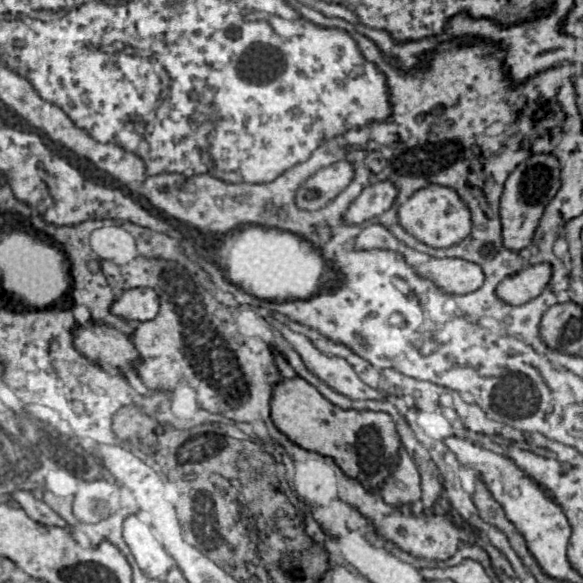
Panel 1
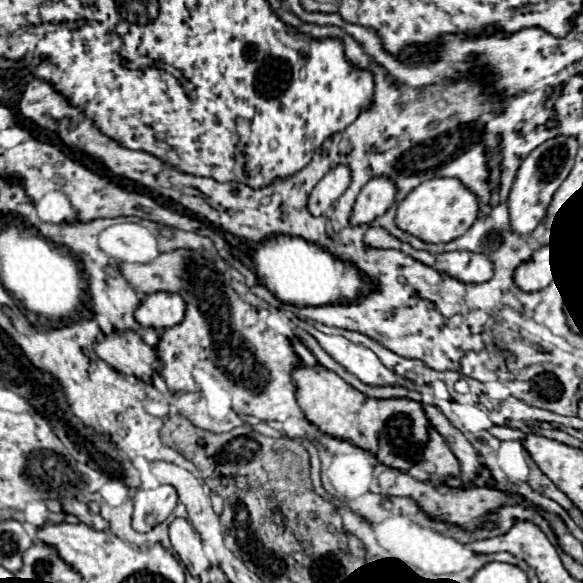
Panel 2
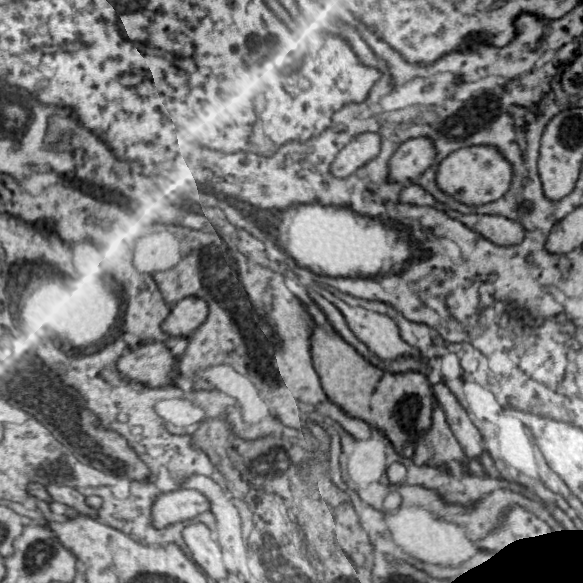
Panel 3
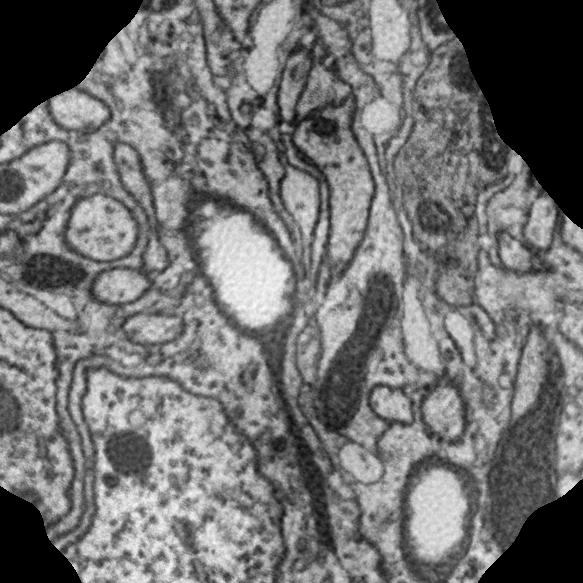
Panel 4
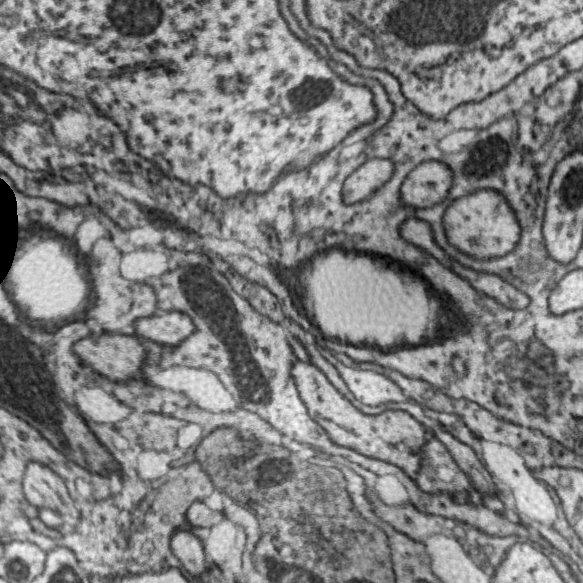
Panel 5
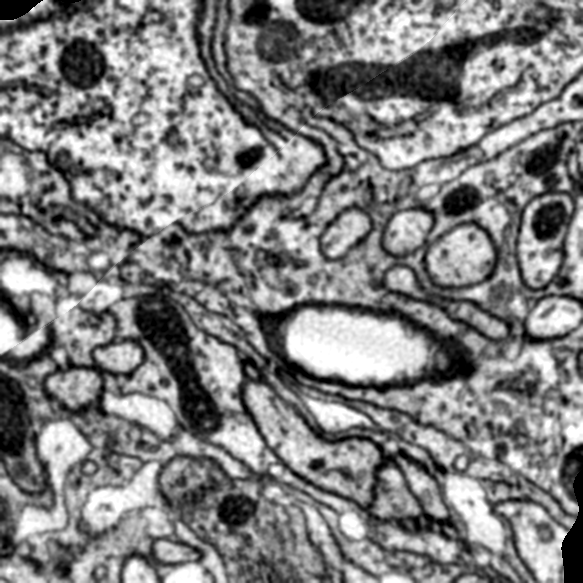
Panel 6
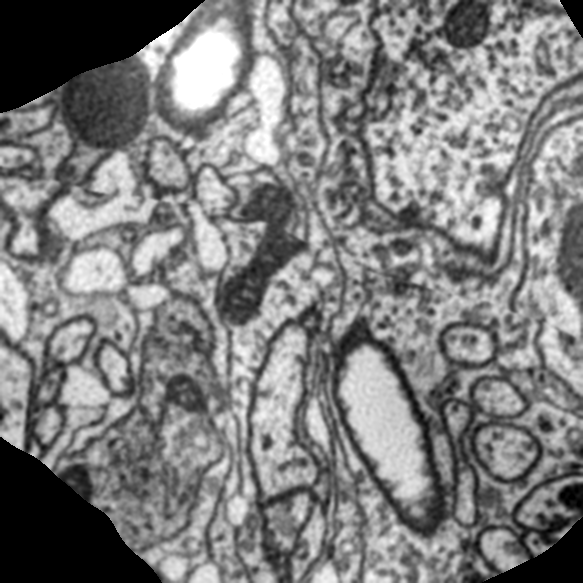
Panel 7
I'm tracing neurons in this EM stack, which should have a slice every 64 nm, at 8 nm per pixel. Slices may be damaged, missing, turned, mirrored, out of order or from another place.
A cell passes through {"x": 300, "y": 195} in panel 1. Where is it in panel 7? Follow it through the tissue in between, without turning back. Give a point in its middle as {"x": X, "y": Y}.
{"x": 474, "y": 347}

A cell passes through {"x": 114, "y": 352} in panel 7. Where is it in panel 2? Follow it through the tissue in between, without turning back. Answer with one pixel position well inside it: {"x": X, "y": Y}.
{"x": 150, "y": 508}

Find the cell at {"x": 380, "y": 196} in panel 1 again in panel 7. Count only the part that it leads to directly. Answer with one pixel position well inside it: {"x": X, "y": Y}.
{"x": 497, "y": 398}

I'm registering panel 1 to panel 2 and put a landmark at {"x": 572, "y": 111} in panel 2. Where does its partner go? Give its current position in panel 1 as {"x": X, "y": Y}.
{"x": 551, "y": 125}

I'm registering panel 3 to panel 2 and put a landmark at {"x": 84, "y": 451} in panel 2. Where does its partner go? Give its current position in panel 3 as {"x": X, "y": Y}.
{"x": 93, "y": 456}

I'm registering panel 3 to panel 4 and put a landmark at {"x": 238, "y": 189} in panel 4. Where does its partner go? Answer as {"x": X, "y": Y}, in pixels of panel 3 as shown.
{"x": 421, "y": 289}

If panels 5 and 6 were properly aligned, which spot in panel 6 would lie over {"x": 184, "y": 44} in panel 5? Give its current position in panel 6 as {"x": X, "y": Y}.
{"x": 124, "y": 99}

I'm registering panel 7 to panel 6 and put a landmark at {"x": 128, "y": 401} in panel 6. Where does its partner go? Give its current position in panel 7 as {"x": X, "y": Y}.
{"x": 203, "y": 232}

